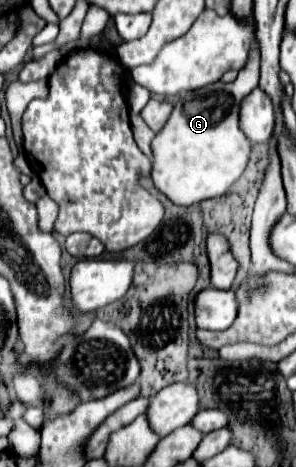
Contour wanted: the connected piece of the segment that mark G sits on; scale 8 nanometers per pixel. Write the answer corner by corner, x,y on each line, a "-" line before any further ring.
252,40
250,58
230,84
214,82
178,98
168,124
152,140
152,180
154,186
178,206
192,206
208,198
218,198
242,176
250,160
252,144
240,128
240,104
258,86
260,46

